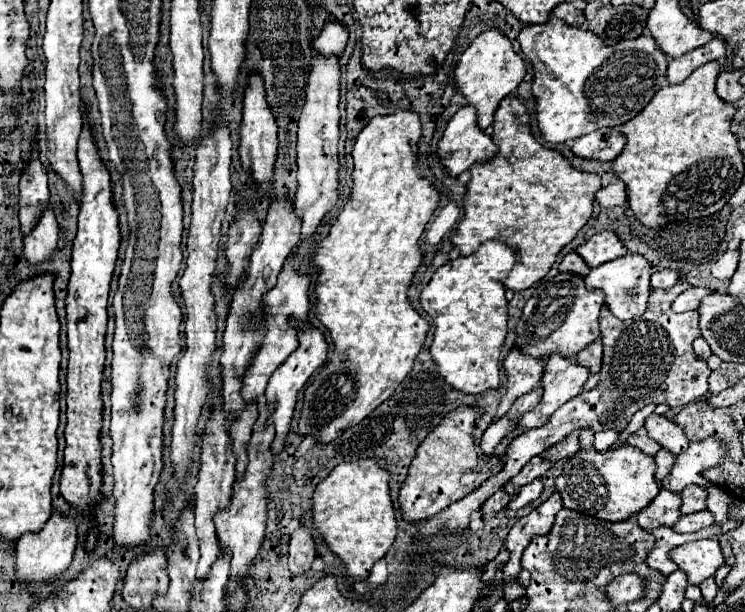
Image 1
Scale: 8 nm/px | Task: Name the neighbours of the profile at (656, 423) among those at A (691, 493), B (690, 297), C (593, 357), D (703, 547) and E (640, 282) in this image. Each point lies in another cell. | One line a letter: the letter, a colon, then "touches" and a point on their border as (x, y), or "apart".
A: apart
B: apart
C: apart
D: apart
E: apart

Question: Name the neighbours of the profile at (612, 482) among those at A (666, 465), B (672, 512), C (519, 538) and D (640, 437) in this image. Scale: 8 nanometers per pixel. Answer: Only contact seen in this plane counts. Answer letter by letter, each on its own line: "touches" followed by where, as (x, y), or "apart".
A: touches (654, 471)
B: touches (650, 502)
C: touches (560, 497)
D: touches (639, 449)

